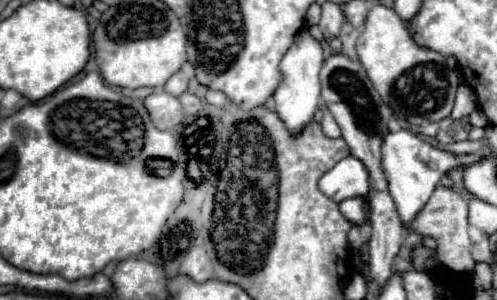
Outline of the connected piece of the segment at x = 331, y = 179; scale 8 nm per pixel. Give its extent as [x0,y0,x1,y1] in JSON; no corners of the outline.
[319,157,369,201]

